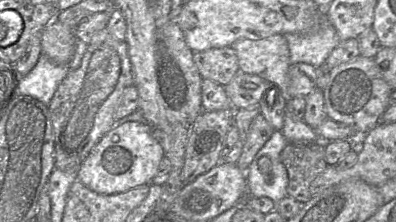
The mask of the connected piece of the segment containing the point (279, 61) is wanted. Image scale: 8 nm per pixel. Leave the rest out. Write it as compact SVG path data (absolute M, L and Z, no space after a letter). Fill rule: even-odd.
M275 34L259 40L241 39L231 47L237 55L240 72L261 77L276 85L286 102L291 99L288 94L290 52L284 35Z

